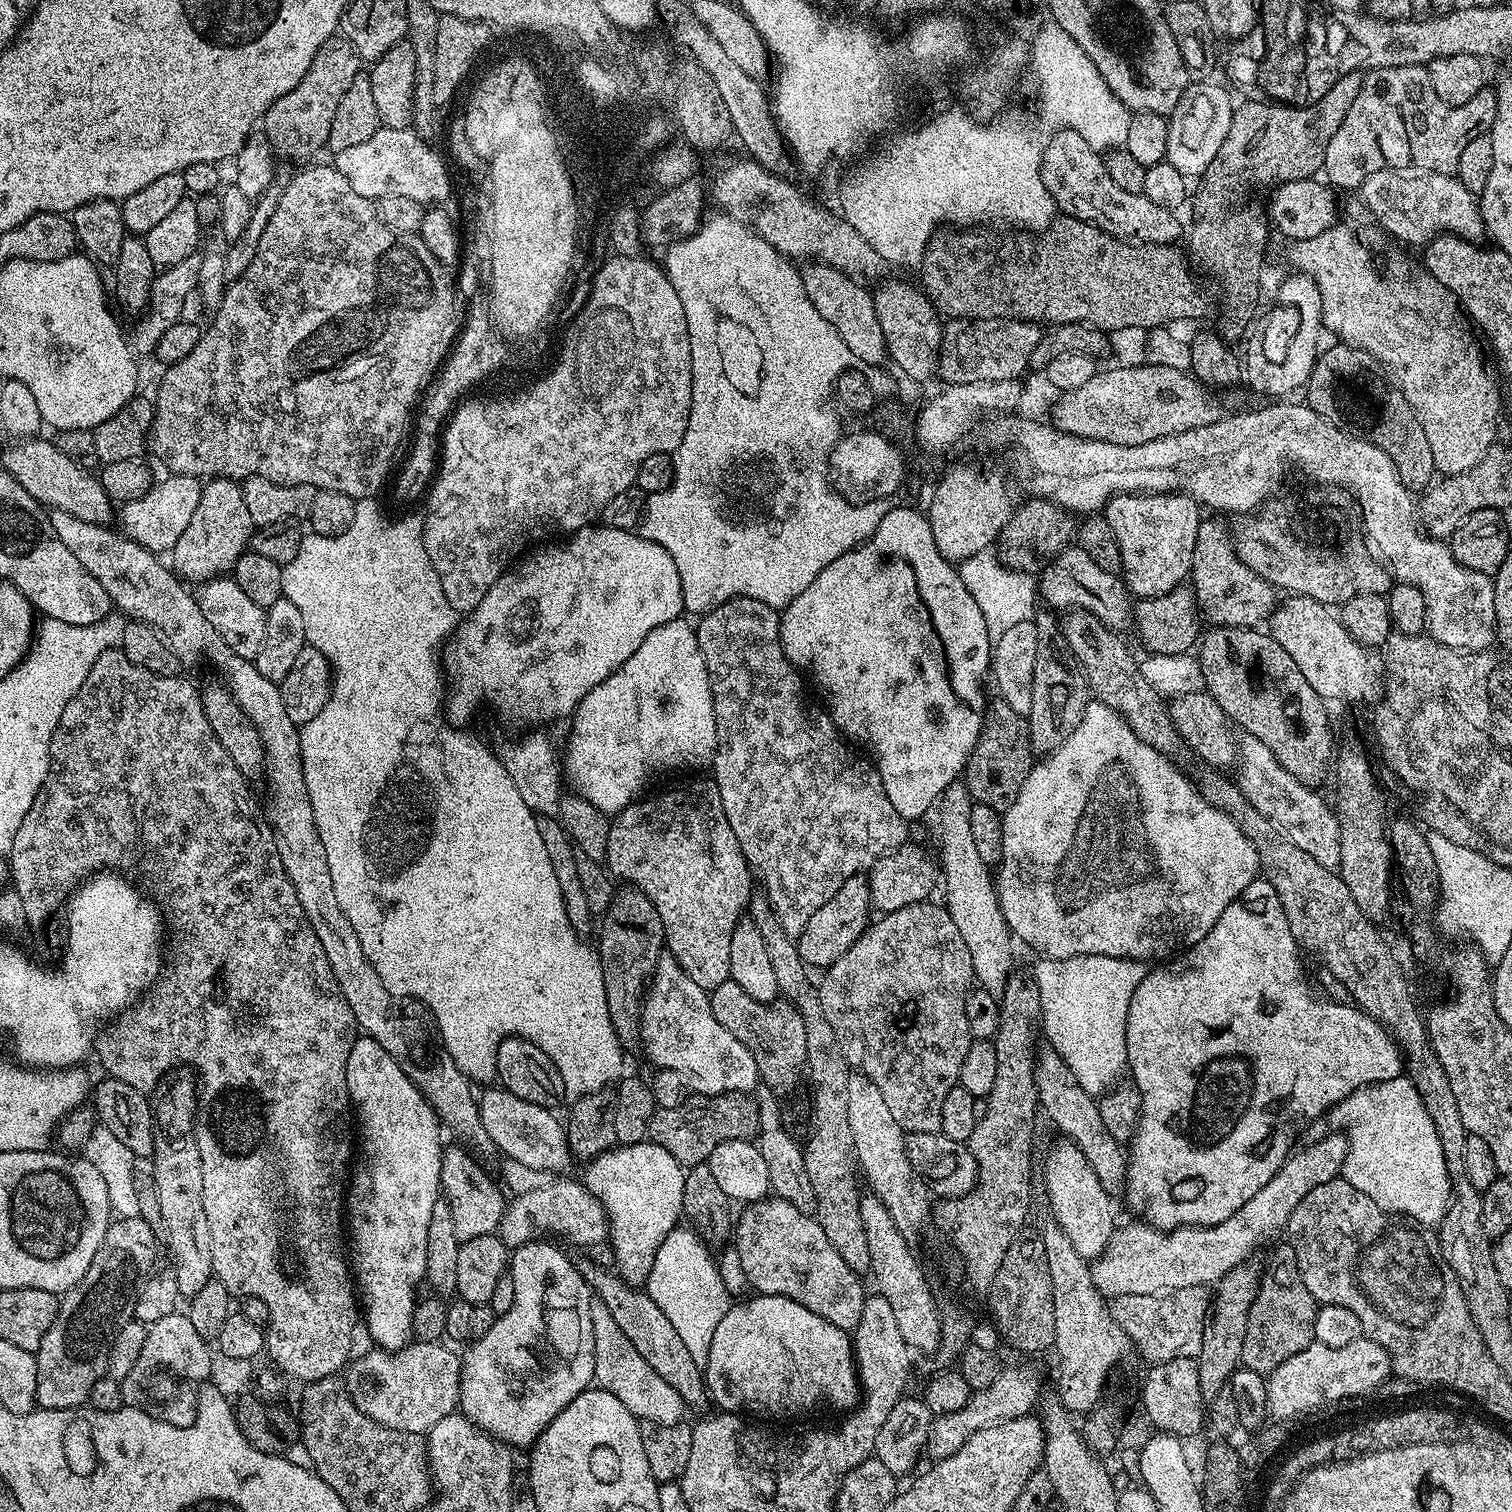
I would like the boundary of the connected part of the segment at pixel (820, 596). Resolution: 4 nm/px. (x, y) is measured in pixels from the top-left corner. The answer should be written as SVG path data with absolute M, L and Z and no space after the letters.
M889 507L886 518L882 518L871 538L842 554L842 558L834 558L834 562L830 562L830 566L826 566L826 570L822 570L822 574L818 574L814 582L810 582L810 586L806 586L806 590L802 590L802 594L798 594L798 598L791 600L780 612L780 645L786 658L805 677L811 680L812 676L813 682L824 691L823 703L828 715L853 745L861 744L856 746L863 749L875 764L882 778L882 786L886 786L886 798L890 798L890 806L894 806L903 820L909 822L915 822L931 808L933 811L946 786L957 783L968 765L984 721L984 679L987 681L990 676L993 643L993 633L986 618L982 618L982 610L978 610L978 602L974 602L974 594L966 590L966 582L962 582L957 565L940 553L927 515L916 508Z

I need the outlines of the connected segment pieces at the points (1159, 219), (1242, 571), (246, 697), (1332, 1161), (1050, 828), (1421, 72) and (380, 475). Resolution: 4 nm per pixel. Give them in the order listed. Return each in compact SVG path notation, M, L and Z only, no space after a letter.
M1066 128L1055 135L1043 149L1040 177L1063 215L1092 224L1111 236L1134 238L1137 244L1177 243L1180 220L1173 209L1158 206L1145 196L1130 194L1130 190L1122 190L1122 186L1110 178L1105 157L1092 149L1082 134Z
M1201 519L1198 526L1198 538L1194 542L1194 558L1192 559L1192 570L1190 573L1190 587L1196 593L1196 606L1199 615L1203 617L1209 625L1217 628L1256 628L1269 619L1274 607L1274 600L1268 597L1268 592L1273 591L1273 586L1264 578L1250 570L1250 568L1239 560L1235 553L1233 537L1229 529L1224 529L1224 524L1220 520Z
M49 511L48 520L62 546L82 562L86 574L98 578L102 590L106 590L113 605L125 617L151 628L180 659L181 665L196 664L205 656L224 671L223 683L258 730L264 748L262 776L268 779L268 800L272 803L270 827L276 837L286 878L290 878L294 894L298 894L298 902L302 902L302 910L306 910L306 918L310 926L314 926L314 934L318 934L326 958L330 958L334 978L338 978L338 986L352 1007L357 1029L376 1040L378 1046L382 1046L382 1050L402 1066L406 1078L418 1086L428 1105L436 1112L436 1119L447 1131L449 1128L457 1132L465 1140L465 1145L473 1144L482 1155L493 1155L496 1147L482 1126L477 1093L472 1093L473 1085L468 1077L444 1049L432 1013L418 1000L401 998L386 987L382 978L378 978L378 972L362 950L362 942L358 942L358 934L354 934L354 926L350 926L350 918L346 918L342 906L338 906L334 882L330 879L330 865L326 863L326 850L322 847L322 838L318 838L310 794L306 790L300 757L300 728L290 722L290 714L286 714L286 706L282 706L279 683L262 678L253 661L236 656L234 650L218 638L214 626L206 622L196 596L184 589L185 581L165 561L164 565L157 553L138 546L138 542L111 527L82 522L65 512Z
M1332 1130L1329 1136L1324 1136L1321 1140L1306 1145L1301 1152L1293 1151L1278 1170L1278 1174L1274 1174L1274 1178L1270 1178L1270 1182L1266 1186L1262 1186L1262 1190L1258 1190L1258 1194L1254 1194L1254 1198L1250 1198L1250 1202L1246 1202L1242 1206L1242 1210L1230 1214L1230 1218L1226 1218L1226 1222L1218 1222L1214 1226L1205 1228L1169 1228L1167 1230L1152 1228L1143 1222L1128 1224L1125 1228L1117 1227L1112 1233L1106 1250L1101 1256L1097 1256L1095 1260L1091 1261L1094 1286L1105 1298L1115 1298L1130 1294L1159 1296L1165 1292L1182 1290L1186 1286L1216 1285L1223 1276L1230 1274L1230 1270L1234 1270L1234 1266L1245 1263L1251 1257L1248 1255L1267 1236L1274 1235L1279 1228L1281 1231L1287 1225L1294 1206L1298 1206L1298 1202L1302 1202L1302 1198L1311 1188L1322 1186L1322 1182L1330 1182L1341 1175L1347 1148L1347 1135L1343 1131Z
M1089 702L1082 722L1074 729L1074 734L1058 746L1058 750L1048 753L1039 762L1033 763L1030 774L1022 782L1020 793L1012 805L1002 814L1002 858L994 872L996 893L1002 906L1002 914L1017 941L1025 940L1041 957L1050 960L1074 958L1086 954L1102 954L1110 958L1164 962L1177 954L1192 948L1222 918L1222 910L1258 879L1260 859L1254 846L1238 830L1238 826L1222 810L1211 804L1208 797L1175 768L1169 757L1163 756L1154 746L1146 746L1134 730L1110 706L1099 702Z
M1408 65L1371 69L1364 76L1354 106L1350 106L1346 118L1342 118L1338 134L1334 134L1330 146L1326 146L1322 172L1328 175L1327 183L1333 189L1359 189L1365 176L1386 167L1384 152L1405 144L1412 159L1409 161L1415 167L1455 176L1462 149L1474 142L1474 138L1491 133L1495 120L1496 93L1491 87L1486 86L1474 94L1470 102L1462 102L1462 106L1450 106L1434 94L1427 67Z
M331 163L316 164L313 168L304 168L292 181L284 184L284 193L282 198L278 198L278 210L274 210L274 214L270 218L270 222L266 222L266 230L262 230L262 242L258 242L258 254L254 254L254 262L250 262L250 266L246 266L246 274L242 274L242 278L238 278L233 284L227 285L224 289L224 300L220 307L215 309L212 325L205 327L200 334L198 346L194 346L194 350L186 357L182 358L182 362L177 364L169 364L163 369L164 377L160 380L160 389L154 395L154 411L152 413L152 431L150 433L150 452L153 452L162 463L168 467L169 473L178 476L195 476L197 478L223 478L226 480L234 480L243 482L249 476L261 476L275 484L305 484L306 486L314 486L322 492L337 492L338 494L346 494L352 500L366 500L369 498L379 497L380 487L384 483L389 483L390 477L393 475L394 467L392 463L396 460L396 451L400 448L400 439L404 435L407 437L410 432L410 425L413 423L412 407L417 407L418 401L421 399L422 393L425 391L426 385L433 379L434 373L444 364L446 357L453 350L453 345L460 335L462 327L462 296L458 291L457 281L454 279L453 273L445 268L442 262L438 262L438 258L434 258L434 254L430 254L430 250L426 250L426 242L422 242L419 235L407 236L406 234L397 234L394 230L387 228L380 221L380 213L377 205L373 201L367 200L362 194L358 194L358 190L354 190L350 186L350 182L346 182L346 178Z

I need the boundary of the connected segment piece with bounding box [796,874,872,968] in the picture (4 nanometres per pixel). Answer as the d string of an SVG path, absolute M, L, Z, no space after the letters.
M858 874L848 878L838 890L838 894L834 894L834 897L806 922L806 929L796 938L799 956L805 965L810 968L827 968L837 961L869 927L870 914L872 915L872 907L867 877Z

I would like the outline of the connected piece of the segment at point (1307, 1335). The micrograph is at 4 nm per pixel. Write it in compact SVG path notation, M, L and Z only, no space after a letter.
M1286 1242L1272 1252L1268 1265L1263 1265L1260 1289L1250 1306L1246 1322L1246 1342L1242 1342L1241 1365L1255 1372L1273 1372L1286 1358L1298 1354L1313 1343L1312 1322L1316 1317L1316 1299L1306 1290L1300 1277L1294 1250Z

